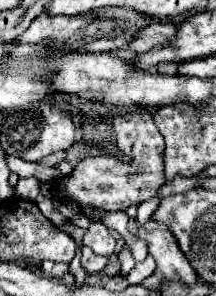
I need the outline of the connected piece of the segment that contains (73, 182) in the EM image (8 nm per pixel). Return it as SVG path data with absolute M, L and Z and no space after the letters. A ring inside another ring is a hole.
M138 108L134 112L128 112L128 114L122 114L122 116L116 116L114 118L114 132L116 132L116 144L120 148L120 152L124 152L128 158L132 158L130 163L116 160L114 156L98 156L98 158L84 158L68 178L64 178L58 186L60 194L66 196L68 200L76 200L76 204L80 206L96 206L98 210L102 212L116 212L119 210L126 211L128 206L132 204L142 204L146 200L150 200L158 188L166 182L164 180L164 150L165 141L162 138L162 134L158 132L154 120L152 120L152 114L144 108Z

